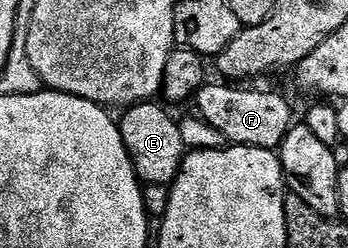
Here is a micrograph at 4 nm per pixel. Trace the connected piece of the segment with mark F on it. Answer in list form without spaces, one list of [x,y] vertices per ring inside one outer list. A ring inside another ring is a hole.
[[[207,83],[197,93],[195,106],[200,118],[221,133],[226,142],[280,150],[291,128],[288,99],[277,93],[264,93],[261,89],[241,89],[245,87],[233,83],[220,84]]]

